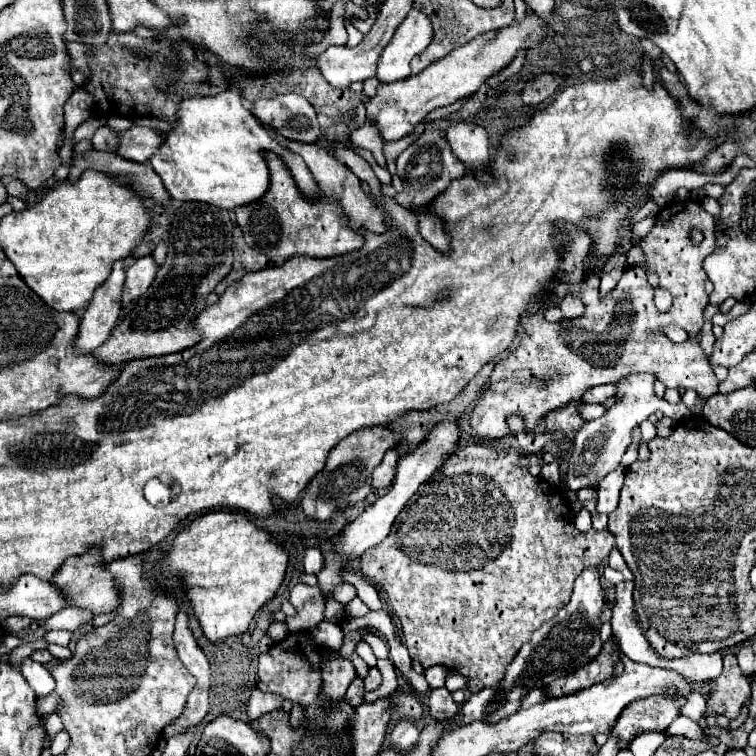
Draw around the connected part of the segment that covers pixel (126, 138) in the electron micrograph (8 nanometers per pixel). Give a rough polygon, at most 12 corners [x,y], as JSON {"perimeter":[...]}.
{"perimeter":[[143,126],[121,132],[117,154],[147,162],[161,132]]}

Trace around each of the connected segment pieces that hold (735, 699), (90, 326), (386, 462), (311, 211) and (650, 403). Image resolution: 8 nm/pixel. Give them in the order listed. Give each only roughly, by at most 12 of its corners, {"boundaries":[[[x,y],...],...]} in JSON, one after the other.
{"boundaries":[[[725,654],[705,716],[733,720],[751,696],[737,658]],[[125,262],[89,302],[75,348],[93,352],[115,328],[121,312]],[[389,450],[373,472],[375,488],[389,488],[397,474],[397,452]],[[271,154],[271,186],[235,210],[245,242],[281,264],[355,252],[341,206],[305,198]],[[655,374],[615,384],[617,402],[573,438],[567,496],[619,466],[633,430],[667,406]]]}

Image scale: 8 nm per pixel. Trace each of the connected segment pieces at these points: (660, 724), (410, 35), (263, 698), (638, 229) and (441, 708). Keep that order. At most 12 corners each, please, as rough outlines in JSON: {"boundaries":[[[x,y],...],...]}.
{"boundaries":[[[671,696],[637,700],[611,736],[619,750],[643,732],[663,732],[679,714]],[[417,8],[397,26],[381,54],[377,78],[411,76],[409,62],[433,40],[431,20]],[[251,692],[247,716],[249,722],[281,706],[273,694]],[[657,212],[633,228],[635,234],[647,236],[657,220]],[[447,688],[431,690],[429,710],[435,720],[457,716],[459,704]]]}

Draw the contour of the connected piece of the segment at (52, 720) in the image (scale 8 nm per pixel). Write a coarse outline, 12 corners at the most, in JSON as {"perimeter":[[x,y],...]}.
{"perimeter":[[56,713],[45,722],[46,734],[51,741],[63,730],[63,722]]}

